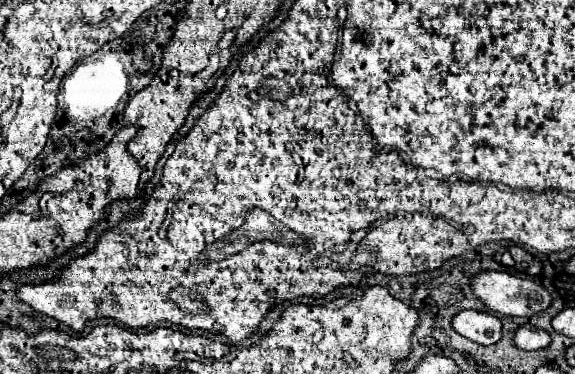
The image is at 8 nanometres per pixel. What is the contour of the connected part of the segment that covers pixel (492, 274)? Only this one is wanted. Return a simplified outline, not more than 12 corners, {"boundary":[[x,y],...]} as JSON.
{"boundary":[[478,273],[472,291],[490,311],[530,317],[552,295],[536,281]]}

